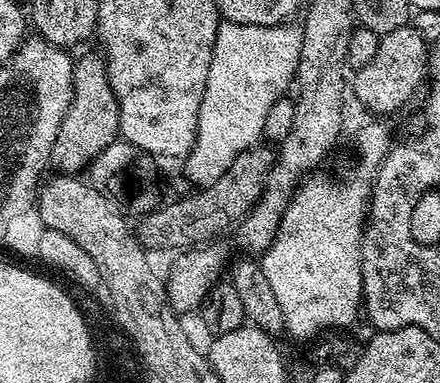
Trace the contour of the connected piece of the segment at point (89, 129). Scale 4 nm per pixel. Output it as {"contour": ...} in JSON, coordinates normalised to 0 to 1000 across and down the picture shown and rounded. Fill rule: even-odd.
{"contour":[[[223,141],[189,144],[168,157],[166,243],[157,285],[139,316],[139,337],[130,337],[130,368],[120,368],[120,389],[111,418],[127,449],[145,457],[177,460],[180,444],[195,439],[225,397],[239,392],[250,373],[273,360],[270,266],[257,243],[257,222],[248,222],[243,164]]]}

